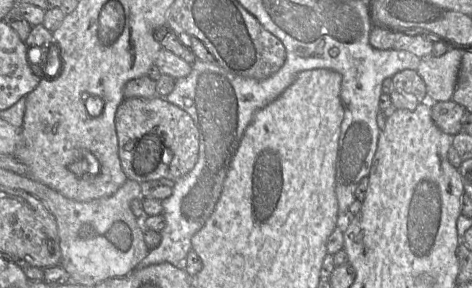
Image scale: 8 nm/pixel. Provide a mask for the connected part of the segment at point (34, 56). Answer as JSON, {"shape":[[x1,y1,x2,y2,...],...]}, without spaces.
{"shape":[[42,24,32,27,25,45,29,64,41,66,44,70,47,63,48,66,52,66,54,50,59,52,60,55,59,47,53,39,52,32,47,30]]}

